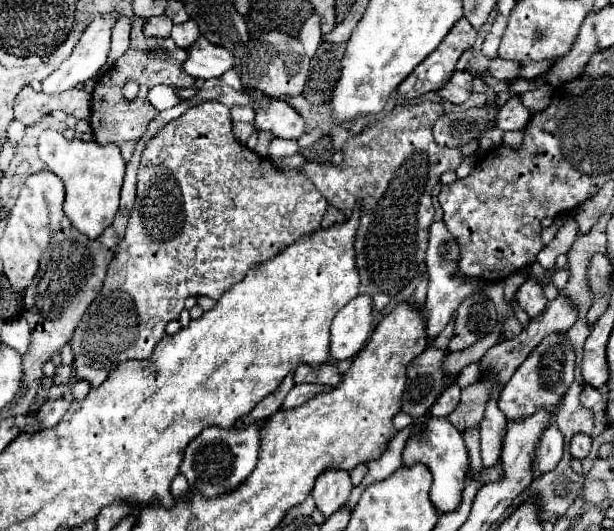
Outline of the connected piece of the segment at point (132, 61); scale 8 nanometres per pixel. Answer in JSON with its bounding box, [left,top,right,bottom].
[90,17,194,163]

